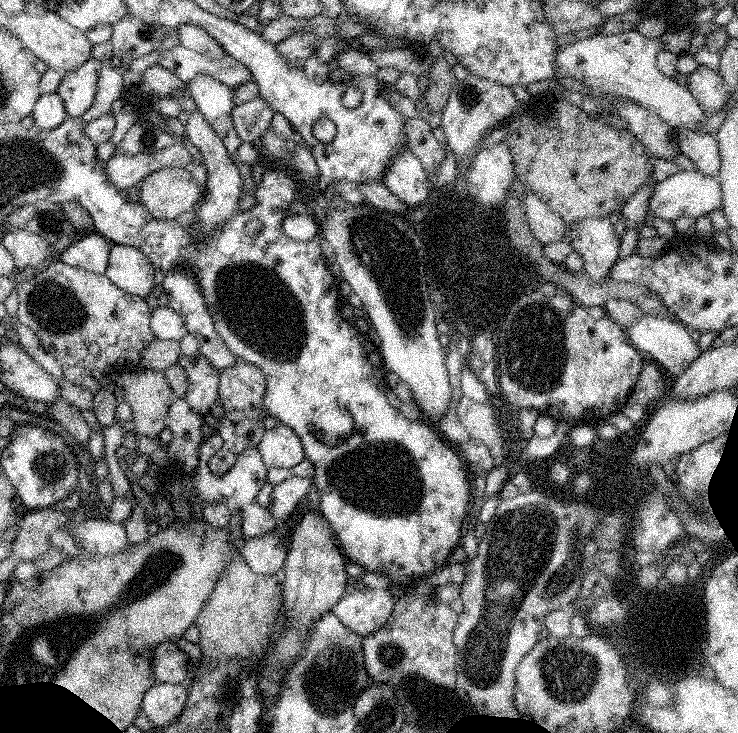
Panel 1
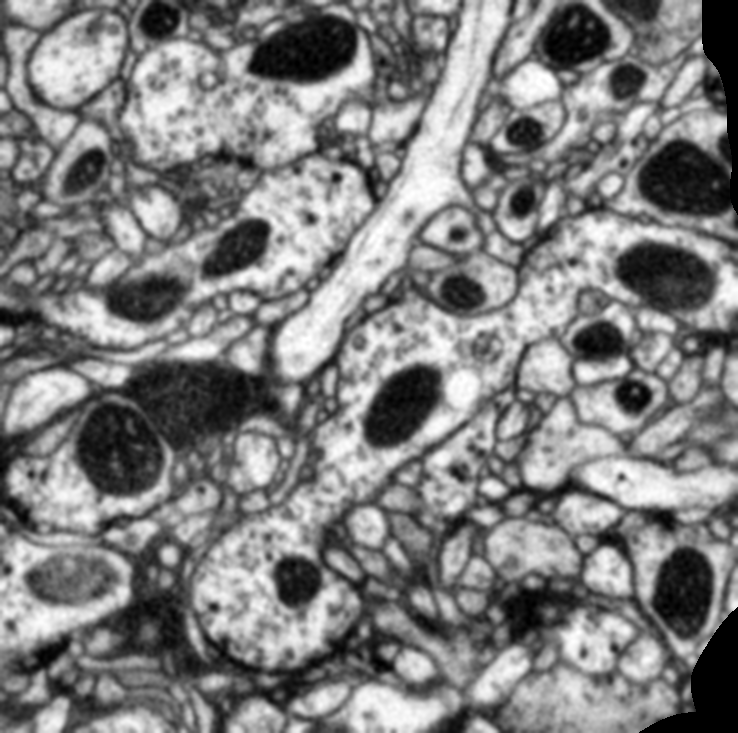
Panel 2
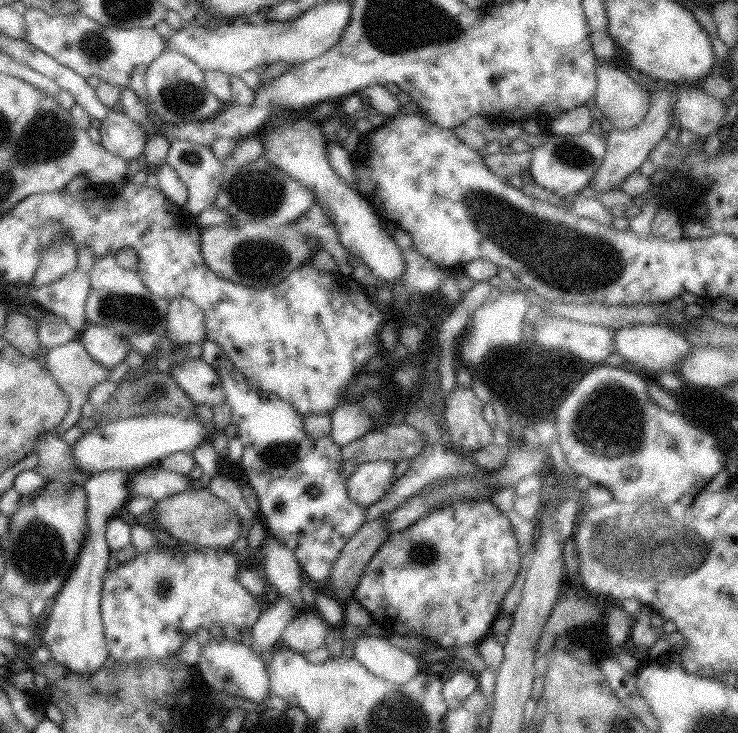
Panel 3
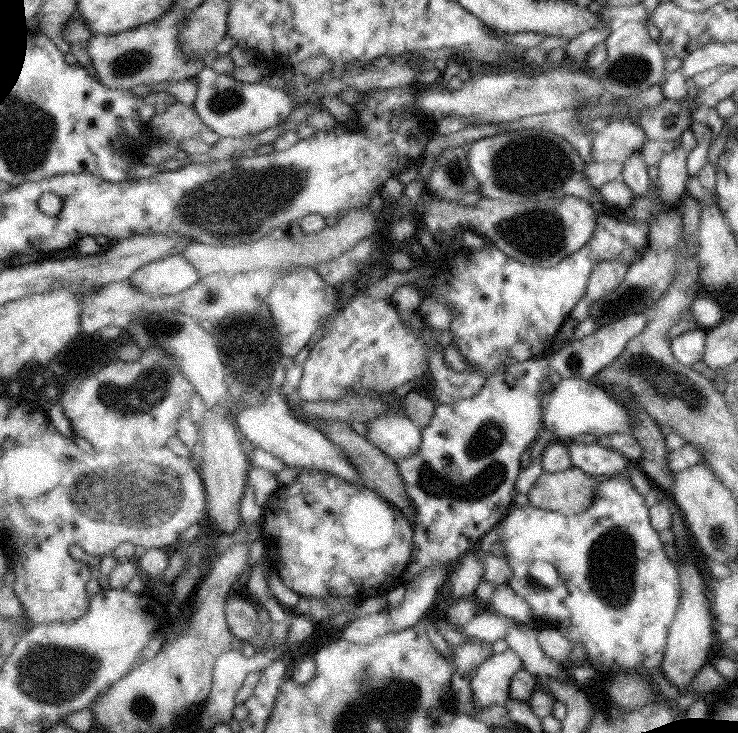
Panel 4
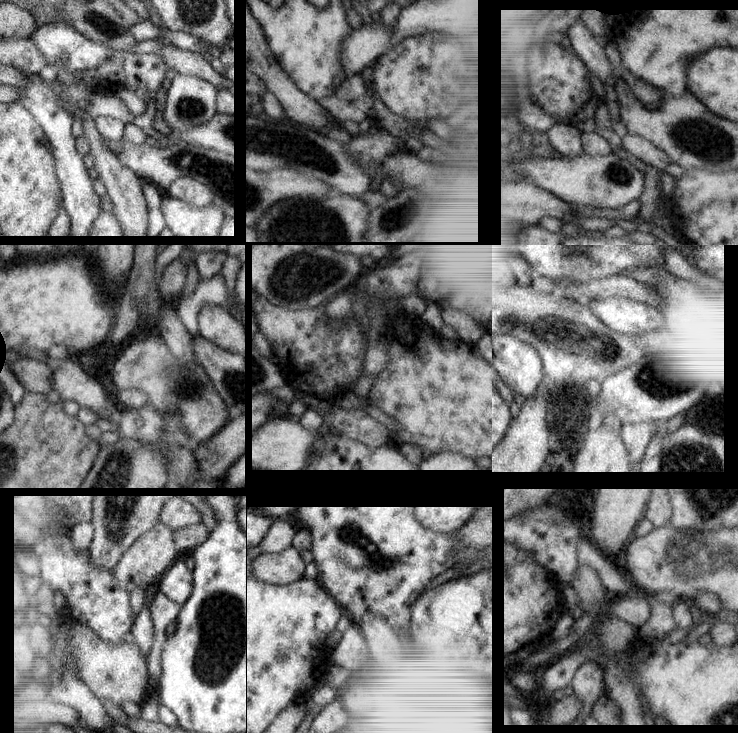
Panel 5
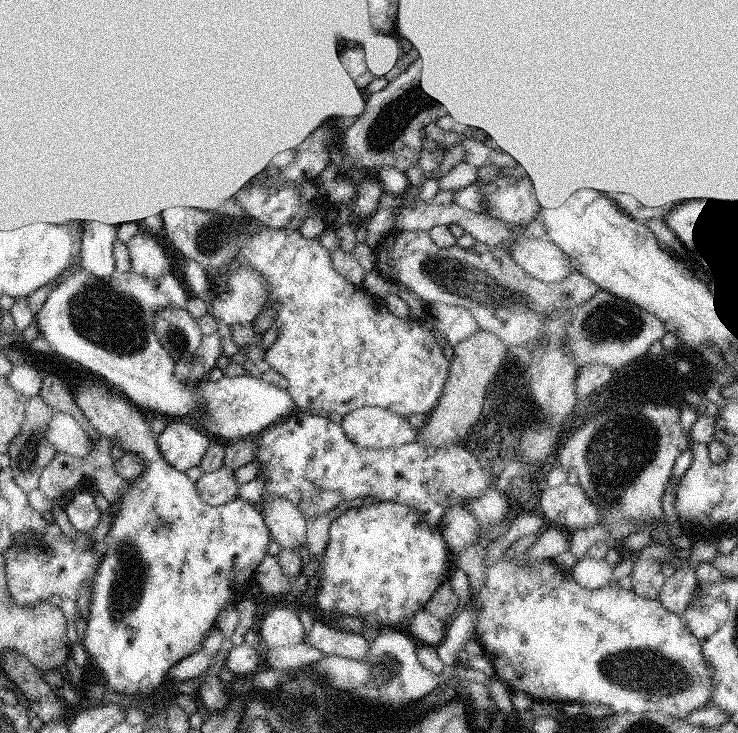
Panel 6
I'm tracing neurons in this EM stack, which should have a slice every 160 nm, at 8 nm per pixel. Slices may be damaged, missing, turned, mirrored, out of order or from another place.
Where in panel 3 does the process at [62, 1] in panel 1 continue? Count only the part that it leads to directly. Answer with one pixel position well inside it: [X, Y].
[229, 49]

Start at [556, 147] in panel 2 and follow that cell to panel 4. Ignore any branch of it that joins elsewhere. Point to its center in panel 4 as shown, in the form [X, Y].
[734, 22]

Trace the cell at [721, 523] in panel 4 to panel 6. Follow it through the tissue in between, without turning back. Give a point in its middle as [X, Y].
[65, 473]

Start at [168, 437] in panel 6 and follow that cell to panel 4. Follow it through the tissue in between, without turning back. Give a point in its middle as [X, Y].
[596, 461]

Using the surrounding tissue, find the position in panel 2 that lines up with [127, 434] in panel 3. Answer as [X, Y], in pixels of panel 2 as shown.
[594, 468]

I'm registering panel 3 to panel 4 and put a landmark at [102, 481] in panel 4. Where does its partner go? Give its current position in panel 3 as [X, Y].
[672, 539]

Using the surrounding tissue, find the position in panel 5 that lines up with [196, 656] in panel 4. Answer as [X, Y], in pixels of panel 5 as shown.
[639, 716]

